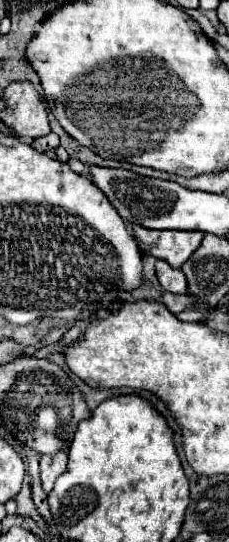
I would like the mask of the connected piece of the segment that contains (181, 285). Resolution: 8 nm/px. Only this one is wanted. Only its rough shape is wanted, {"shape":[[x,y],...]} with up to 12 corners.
{"shape":[[157,262],[157,280],[163,290],[185,294],[187,278],[167,262]]}

